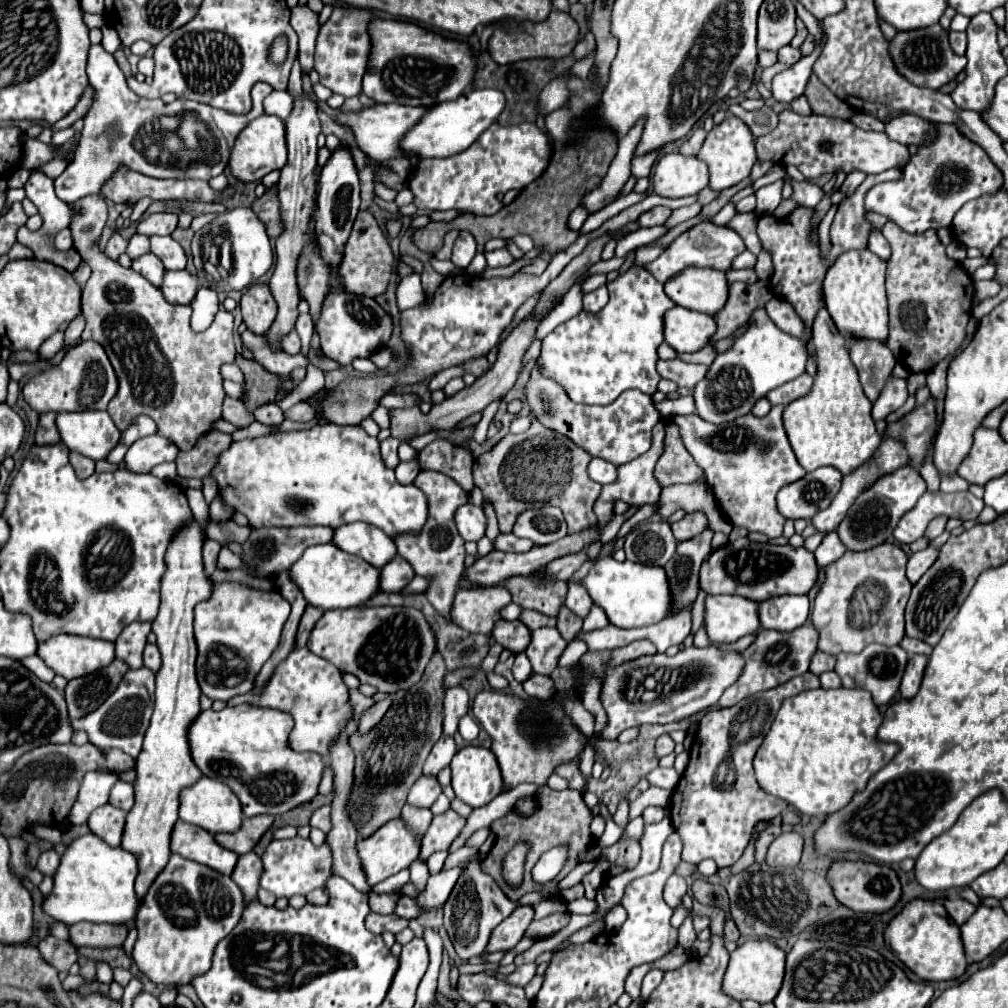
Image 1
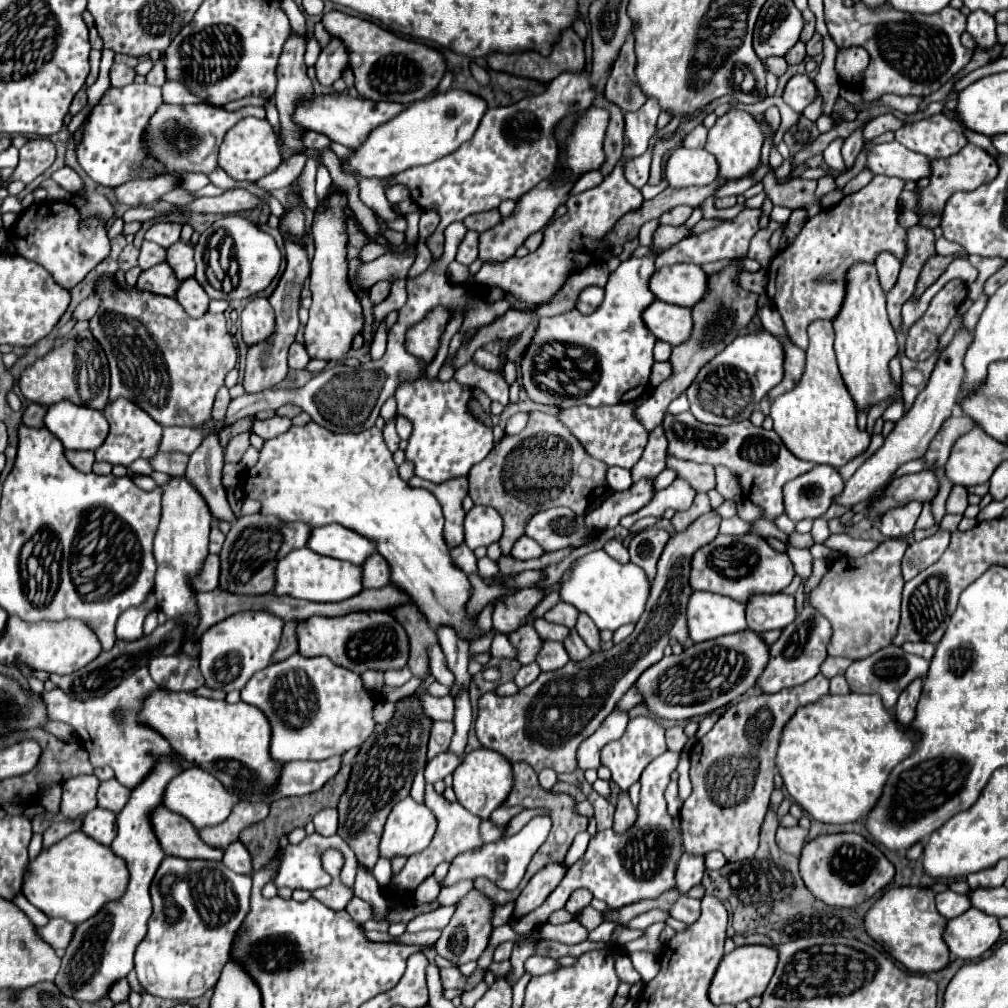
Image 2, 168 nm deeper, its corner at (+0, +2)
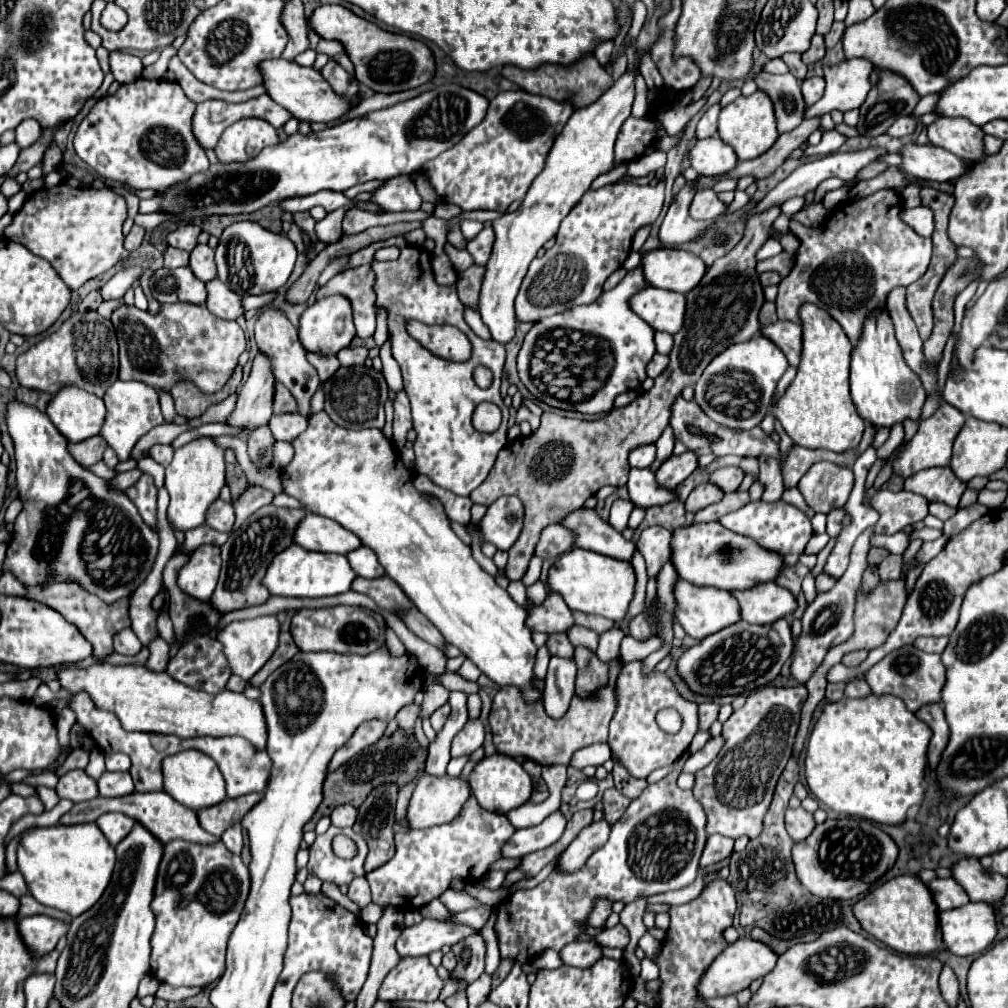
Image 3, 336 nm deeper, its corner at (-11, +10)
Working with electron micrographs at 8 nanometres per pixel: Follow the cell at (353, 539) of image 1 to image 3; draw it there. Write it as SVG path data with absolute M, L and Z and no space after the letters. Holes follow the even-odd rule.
M307 514L295 530L295 544L303 546L305 550L317 550L317 552L335 552L335 554L347 554L361 546L361 540L345 530L343 526L337 526L337 522L329 518L321 518L317 514Z

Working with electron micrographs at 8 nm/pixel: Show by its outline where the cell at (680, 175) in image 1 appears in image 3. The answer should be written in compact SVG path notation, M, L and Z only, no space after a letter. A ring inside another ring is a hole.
M719 136L697 140L691 148L691 166L701 176L721 176L737 166L739 158L735 150Z

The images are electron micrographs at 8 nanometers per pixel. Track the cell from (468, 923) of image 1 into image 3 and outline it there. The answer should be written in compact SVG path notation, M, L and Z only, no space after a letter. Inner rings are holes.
M473 934L453 946L457 956L457 966L451 970L451 978L459 980L463 986L475 982L485 968L485 944L481 934Z

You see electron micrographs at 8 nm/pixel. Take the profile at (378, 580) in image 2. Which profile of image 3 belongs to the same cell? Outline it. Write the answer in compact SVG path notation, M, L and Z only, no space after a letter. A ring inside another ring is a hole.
M359 546L359 548L351 550L347 560L349 560L353 572L361 578L381 578L381 576L385 576L385 570L377 562L377 556L367 546Z

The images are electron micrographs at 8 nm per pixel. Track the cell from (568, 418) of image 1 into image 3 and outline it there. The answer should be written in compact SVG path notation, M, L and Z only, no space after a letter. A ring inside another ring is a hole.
M647 444L647 446L641 446L641 448L635 448L631 454L629 454L629 464L633 468L649 468L655 460L655 444Z

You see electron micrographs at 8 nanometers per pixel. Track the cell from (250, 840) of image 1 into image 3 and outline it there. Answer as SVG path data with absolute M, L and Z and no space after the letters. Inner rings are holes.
M261 792L245 794L241 798L225 798L225 802L219 802L217 806L197 810L197 818L203 830L207 830L213 836L221 836L229 826L239 824L243 816L263 798Z

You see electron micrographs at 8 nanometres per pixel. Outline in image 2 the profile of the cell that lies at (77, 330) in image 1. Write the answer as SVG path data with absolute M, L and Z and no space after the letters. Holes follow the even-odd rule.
M88 296L84 302L80 302L72 314L74 320L90 320L96 310L98 310L98 304L100 304L100 298L98 296Z

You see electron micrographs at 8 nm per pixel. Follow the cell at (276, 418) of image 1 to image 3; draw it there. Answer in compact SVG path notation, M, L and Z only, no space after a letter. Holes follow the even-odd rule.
M281 414L281 416L271 416L269 428L275 436L275 440L283 442L293 442L301 432L307 430L307 418L301 414Z

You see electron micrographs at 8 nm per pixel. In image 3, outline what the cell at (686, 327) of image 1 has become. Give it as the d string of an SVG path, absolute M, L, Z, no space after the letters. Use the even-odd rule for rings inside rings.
M645 286L629 300L631 310L643 318L653 330L675 334L683 326L685 296L655 286Z

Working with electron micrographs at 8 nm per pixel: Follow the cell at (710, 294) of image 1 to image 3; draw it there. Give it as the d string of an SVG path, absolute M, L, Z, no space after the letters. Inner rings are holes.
M655 248L641 254L641 268L647 284L681 294L693 290L707 270L701 258L675 248Z

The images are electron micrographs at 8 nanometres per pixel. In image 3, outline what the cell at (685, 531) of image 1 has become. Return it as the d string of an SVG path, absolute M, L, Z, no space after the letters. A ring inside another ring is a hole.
M703 482L703 484L697 484L693 488L689 498L685 500L685 508L689 512L699 512L699 510L703 510L709 504L719 502L723 496L725 496L725 492L719 486L711 484L711 482Z

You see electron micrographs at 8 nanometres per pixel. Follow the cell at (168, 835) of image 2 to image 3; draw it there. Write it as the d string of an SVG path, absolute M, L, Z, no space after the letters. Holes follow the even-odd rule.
M133 792L129 796L119 796L119 798L103 798L97 796L93 800L85 800L75 804L65 816L61 816L61 824L83 824L83 822L95 822L97 816L105 814L105 812L123 812L125 816L133 816L135 822L141 822L161 844L167 844L171 840L189 840L195 844L213 844L219 838L211 836L209 832L205 832L199 822L197 822L197 814L193 810L189 810L187 806L181 806L179 802L175 802L167 792L149 792L149 794L141 794L141 792Z

